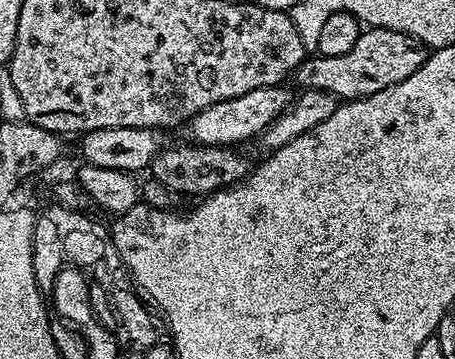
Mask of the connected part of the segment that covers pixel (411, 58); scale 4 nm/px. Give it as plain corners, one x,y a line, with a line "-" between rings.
367,28
360,31
356,44
345,54
315,54
312,60
311,57
304,59
295,69
293,80
300,84
300,89
328,92
343,102
360,100
369,94
377,94
377,90
385,90
385,86
397,86
397,82
405,82
413,70
427,61
428,55
427,45
409,34
388,28

